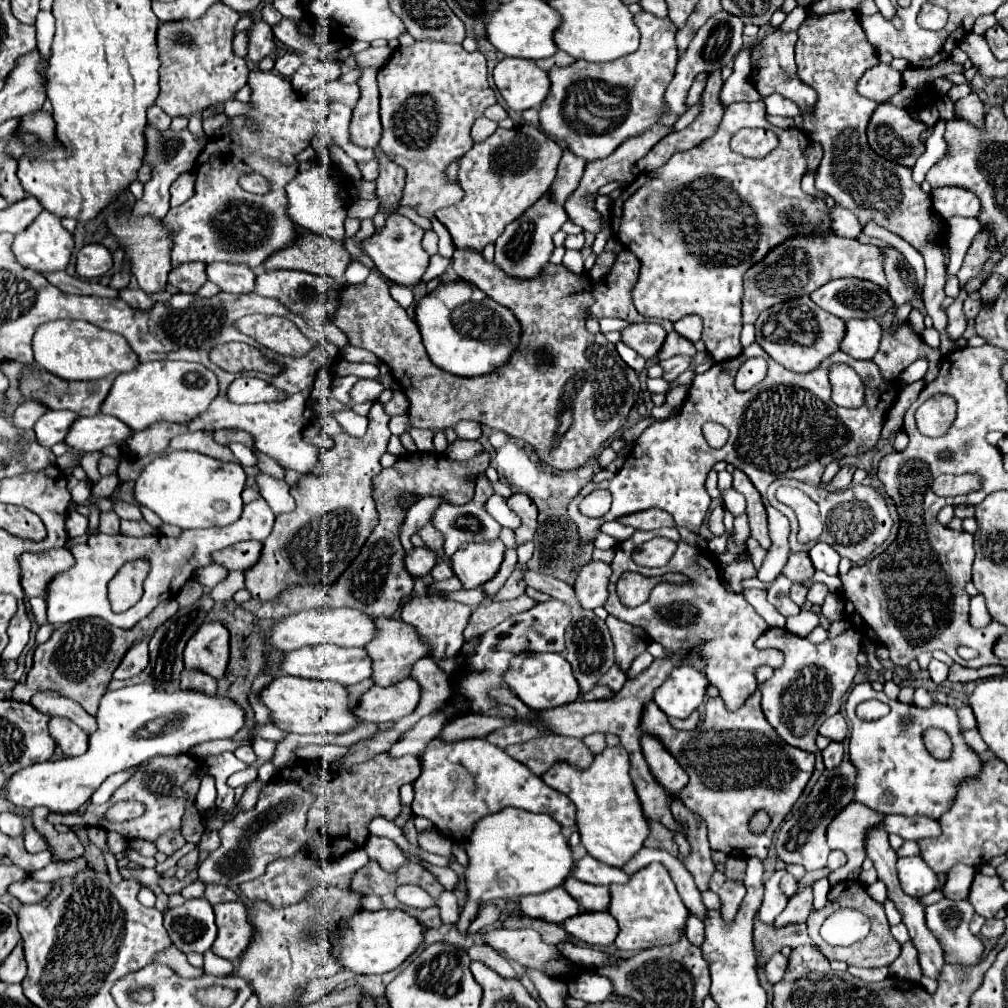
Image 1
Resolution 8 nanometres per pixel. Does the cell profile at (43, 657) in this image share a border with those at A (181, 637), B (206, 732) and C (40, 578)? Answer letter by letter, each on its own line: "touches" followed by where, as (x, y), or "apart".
A: touches (165, 621)
B: touches (99, 703)
C: apart

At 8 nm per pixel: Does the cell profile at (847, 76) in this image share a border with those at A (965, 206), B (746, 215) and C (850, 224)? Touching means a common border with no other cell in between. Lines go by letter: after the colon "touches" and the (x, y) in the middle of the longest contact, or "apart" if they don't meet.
A: touches (934, 210)
B: touches (807, 134)
C: touches (852, 214)

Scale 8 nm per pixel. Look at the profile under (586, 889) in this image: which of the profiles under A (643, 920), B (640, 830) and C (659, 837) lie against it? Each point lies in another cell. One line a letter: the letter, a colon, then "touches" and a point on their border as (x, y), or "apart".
A: touches (609, 896)
B: apart
C: apart

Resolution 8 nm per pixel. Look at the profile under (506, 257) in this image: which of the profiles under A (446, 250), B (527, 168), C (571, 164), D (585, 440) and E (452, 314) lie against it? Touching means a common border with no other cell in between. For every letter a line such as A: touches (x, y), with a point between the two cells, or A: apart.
A: apart
B: touches (520, 215)
C: touches (555, 199)
D: touches (515, 275)
E: apart

